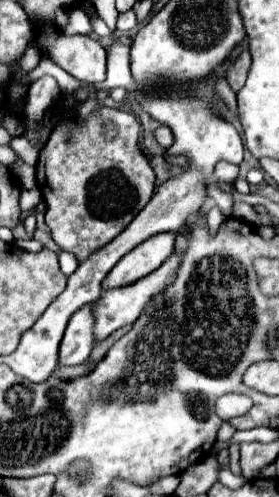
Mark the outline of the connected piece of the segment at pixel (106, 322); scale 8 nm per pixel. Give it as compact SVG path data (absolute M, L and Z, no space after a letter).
M173 252L157 270L153 270L149 276L143 276L141 280L129 284L129 286L121 286L121 288L113 288L113 290L103 290L101 298L97 300L97 340L107 338L111 332L119 330L121 326L133 324L139 314L145 310L145 306L159 294L165 292L169 288L169 284L173 284L173 280L177 278L179 272L179 254Z

